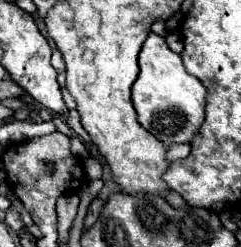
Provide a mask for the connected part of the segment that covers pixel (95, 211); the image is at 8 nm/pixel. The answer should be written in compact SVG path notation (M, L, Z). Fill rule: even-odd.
M95 198L91 204L89 204L89 210L87 210L87 218L85 218L85 228L87 226L93 226L95 224L95 220L99 218L99 214L101 214L101 208L103 208L103 200L101 198Z

